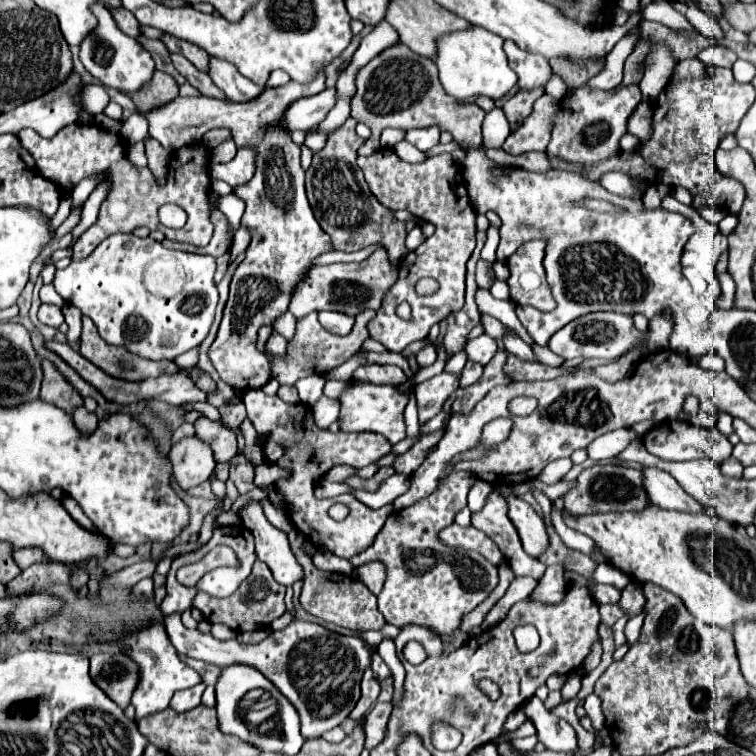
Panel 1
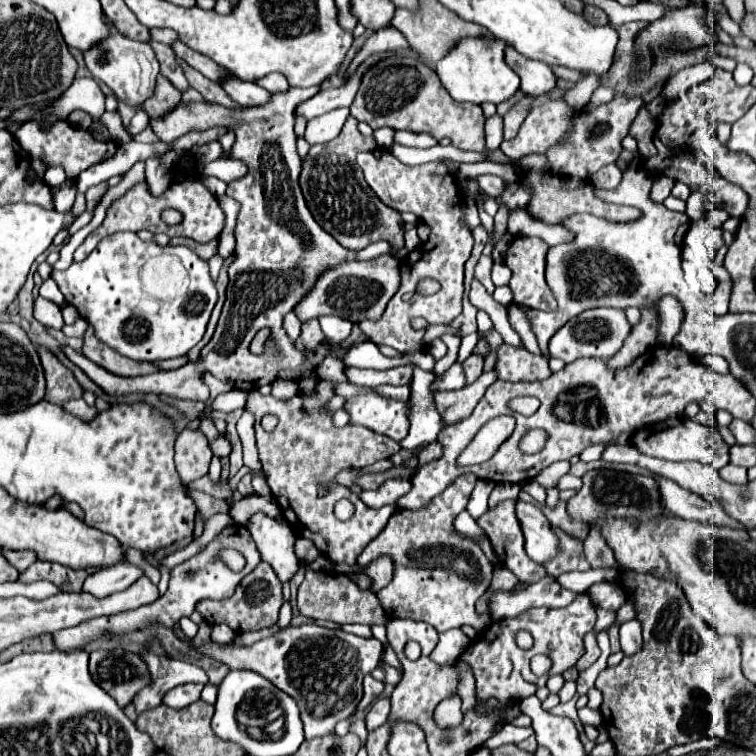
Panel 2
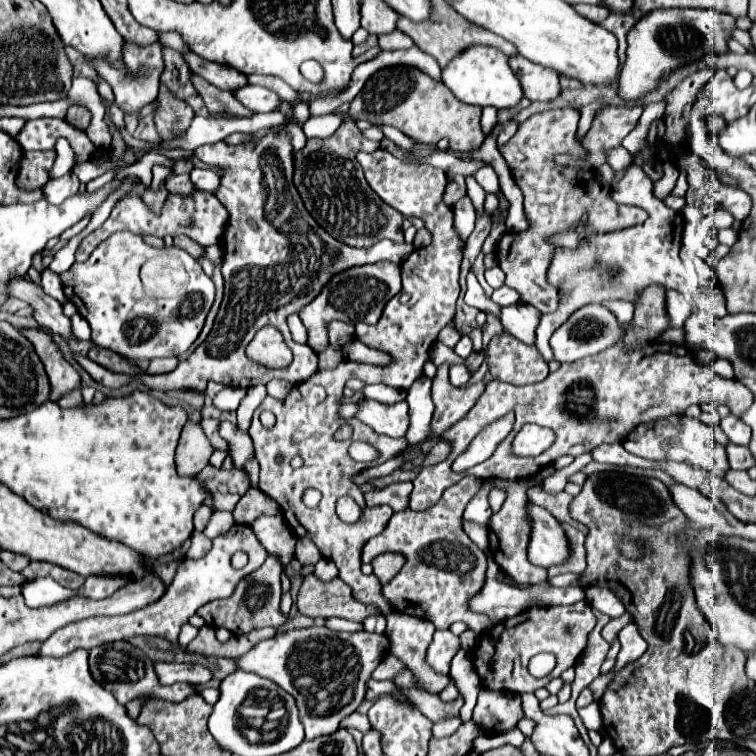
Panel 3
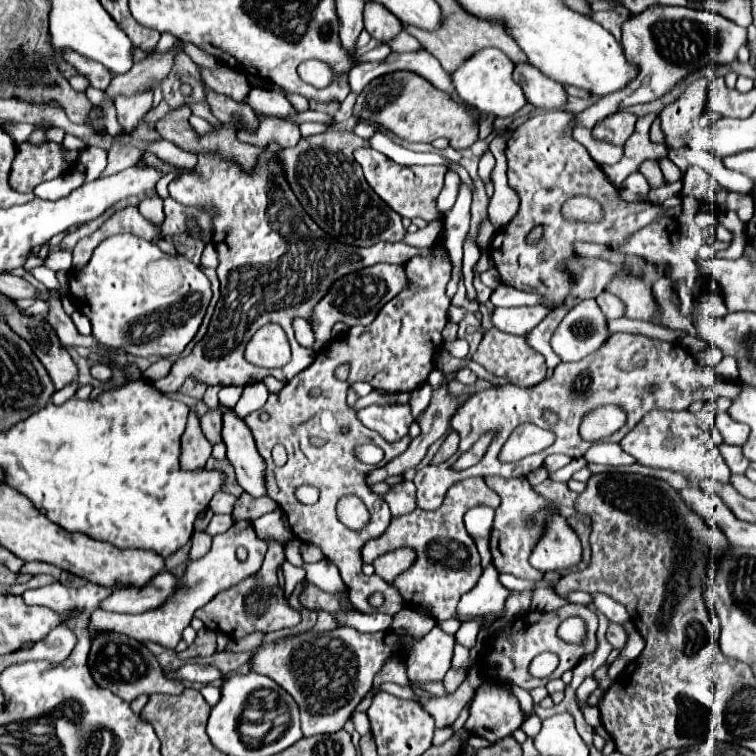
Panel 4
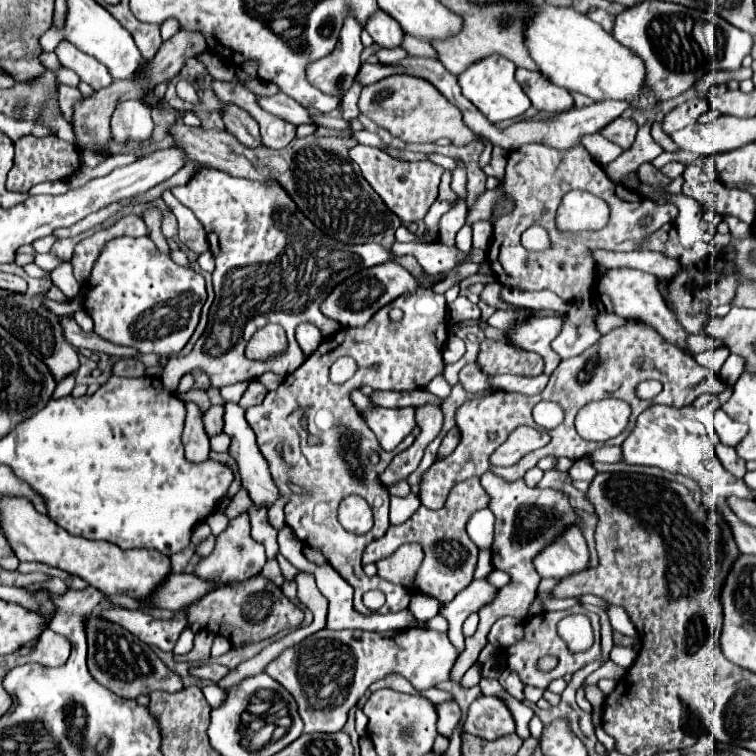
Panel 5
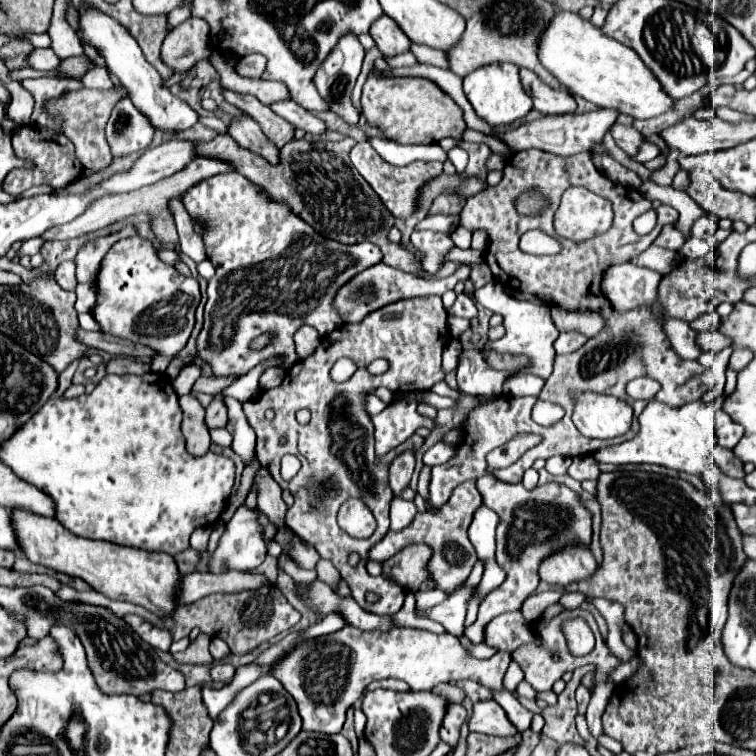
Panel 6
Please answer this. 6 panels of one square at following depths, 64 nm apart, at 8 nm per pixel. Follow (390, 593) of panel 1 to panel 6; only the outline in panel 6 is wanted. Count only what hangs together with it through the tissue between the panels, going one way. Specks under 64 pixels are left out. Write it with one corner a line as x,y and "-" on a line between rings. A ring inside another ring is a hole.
466,482
454,488
450,500
438,510
438,512
424,512
424,514
416,514
416,520
404,528
402,532
388,532
380,544
376,544
376,548
372,548
370,552
370,560
388,560
392,558
396,552
400,552
404,546
414,544
414,542
424,542
428,544
434,554
430,560
430,576
436,580
438,588
442,590
454,590
456,586
460,586
468,574
472,572
472,566
476,564
476,552
468,540
468,526
472,520
472,514
480,508
482,500
480,494
476,492
474,482

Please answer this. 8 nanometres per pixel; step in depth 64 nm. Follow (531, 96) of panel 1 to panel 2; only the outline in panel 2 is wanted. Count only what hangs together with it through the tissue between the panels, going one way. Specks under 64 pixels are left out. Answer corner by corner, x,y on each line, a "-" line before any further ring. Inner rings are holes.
526,96
524,100
520,100
520,102
504,116
504,140
512,138
512,136
518,132
520,124
524,122
524,116
528,114
528,106
530,106
532,100
534,100
534,98

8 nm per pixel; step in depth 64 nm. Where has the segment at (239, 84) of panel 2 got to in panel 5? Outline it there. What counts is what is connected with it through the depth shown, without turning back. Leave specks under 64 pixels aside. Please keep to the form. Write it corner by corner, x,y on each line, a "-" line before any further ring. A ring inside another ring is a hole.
278,92
276,96
270,96
270,98
258,98
260,100
260,106
288,122
292,122
294,126
300,126
300,124
316,124
310,116
310,112
298,104
296,100
292,100
290,96
286,96
284,92

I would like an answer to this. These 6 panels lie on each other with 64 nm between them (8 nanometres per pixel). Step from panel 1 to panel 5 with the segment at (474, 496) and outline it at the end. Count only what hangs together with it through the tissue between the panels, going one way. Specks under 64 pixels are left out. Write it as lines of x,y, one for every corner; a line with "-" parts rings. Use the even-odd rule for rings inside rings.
484,508
484,510
478,510
470,516
468,520
468,536
470,540
480,548
480,550
490,550
492,548
492,542
494,542
494,516
492,516
492,510
490,508

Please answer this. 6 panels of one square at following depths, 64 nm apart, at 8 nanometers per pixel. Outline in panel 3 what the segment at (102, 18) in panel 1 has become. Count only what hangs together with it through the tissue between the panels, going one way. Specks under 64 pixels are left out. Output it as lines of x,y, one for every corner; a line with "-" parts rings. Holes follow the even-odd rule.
128,42
126,48
124,48
124,62
126,62
124,70
116,70
116,68
108,66
104,60
94,60
96,72
112,86
112,90
114,90
114,104
124,114
138,116
140,110
158,96
158,78
160,78
162,68
164,68
162,50
164,50
162,42
156,42
152,46
138,46
138,44
130,44

